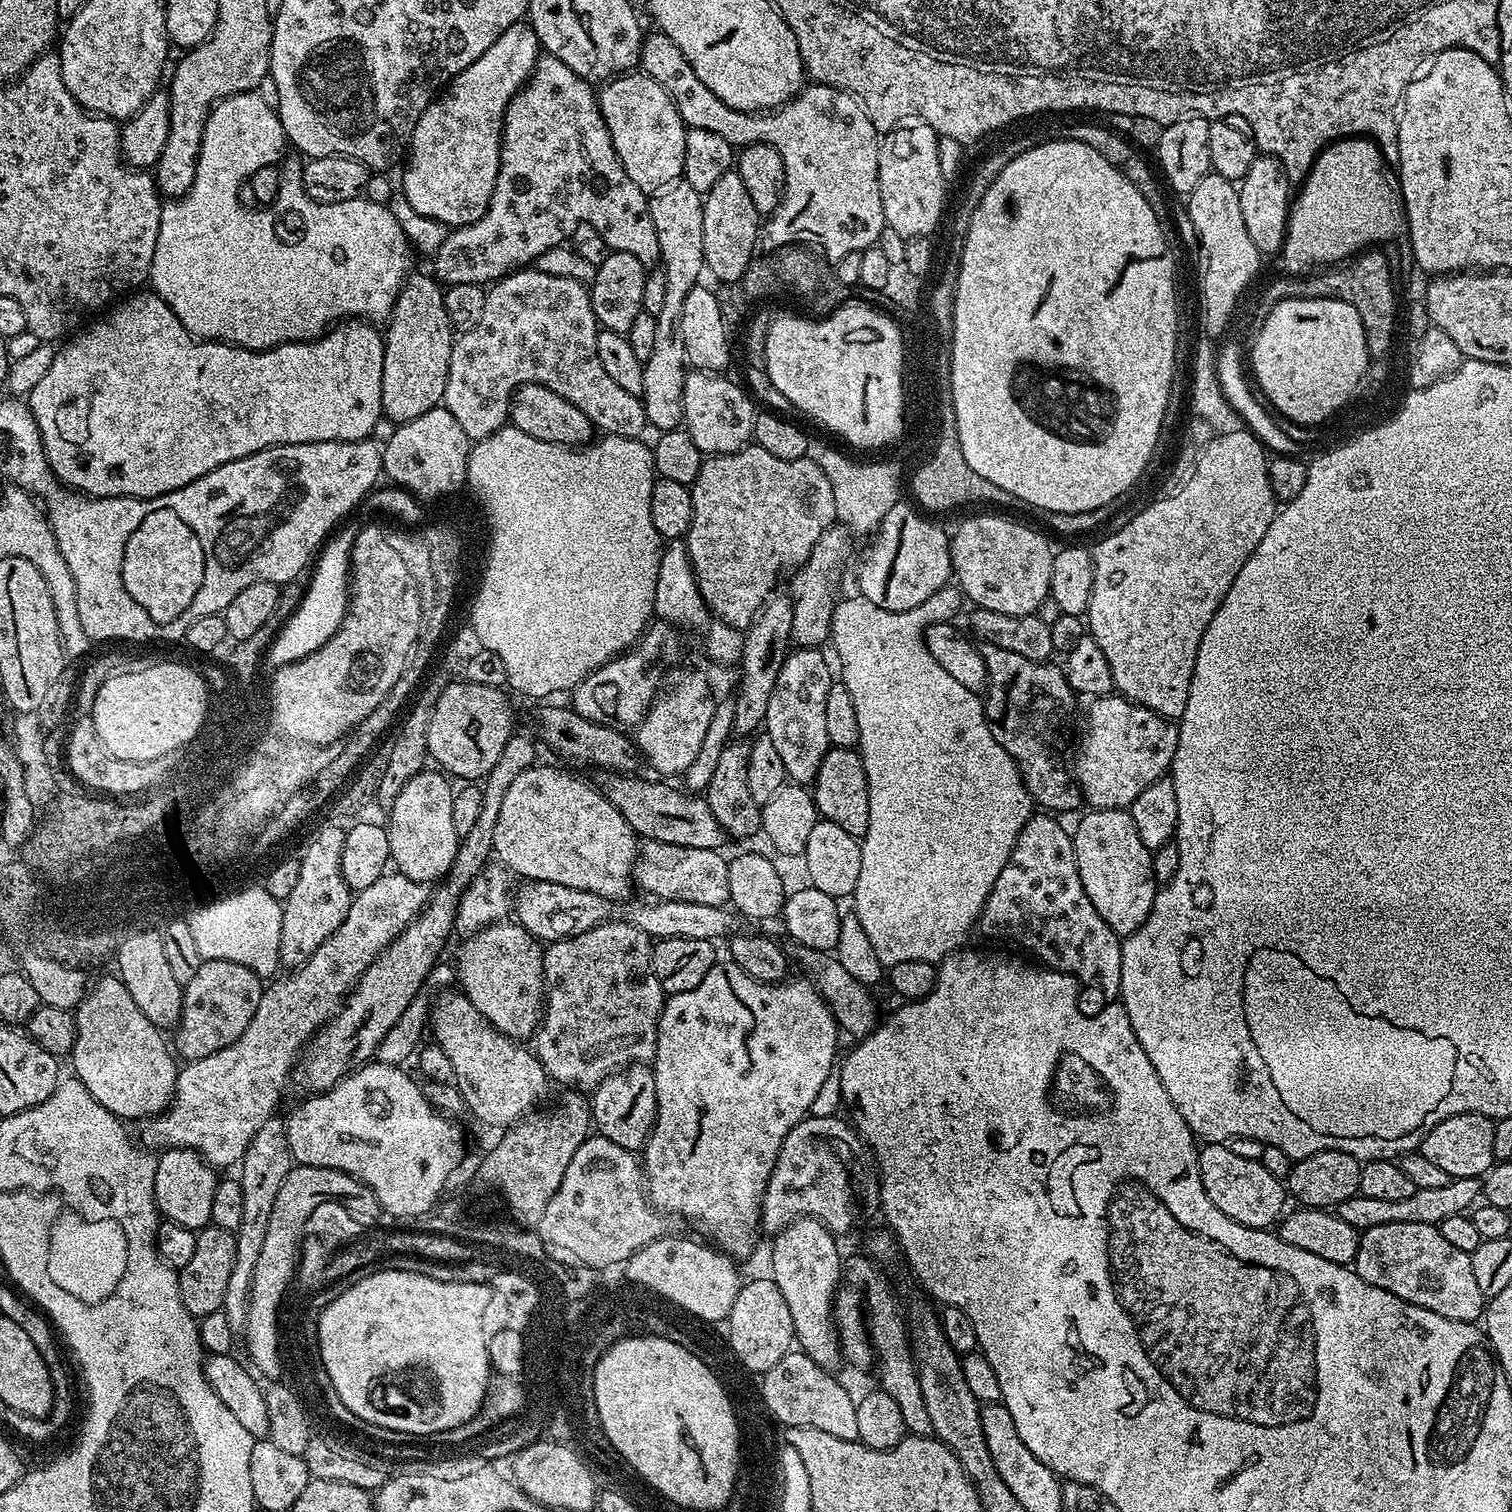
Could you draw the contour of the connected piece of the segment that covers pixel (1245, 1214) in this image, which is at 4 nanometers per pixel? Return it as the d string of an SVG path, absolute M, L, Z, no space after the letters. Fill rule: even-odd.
M1227 1143L1204 1144L1199 1153L1202 1186L1210 1202L1214 1202L1214 1206L1218 1206L1218 1210L1222 1210L1226 1218L1234 1218L1234 1222L1247 1228L1265 1230L1271 1229L1281 1219L1285 1211L1285 1185L1280 1178L1270 1174L1261 1161L1234 1154L1234 1150L1230 1150Z

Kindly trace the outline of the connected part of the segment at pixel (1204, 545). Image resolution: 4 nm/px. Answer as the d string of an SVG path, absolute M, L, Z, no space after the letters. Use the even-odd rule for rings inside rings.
M1245 430L1215 437L1202 450L1202 454L1194 466L1190 482L1187 482L1186 486L1182 486L1182 490L1178 494L1161 495L1160 500L1154 501L1153 504L1145 503L1136 517L1127 518L1124 525L1112 530L1105 540L1098 541L1096 548L1091 549L1094 586L1086 613L1087 635L1092 636L1094 642L1098 642L1098 646L1102 646L1102 654L1106 654L1106 662L1110 662L1110 674L1115 691L1128 700L1133 700L1135 704L1146 706L1159 716L1165 716L1173 722L1179 721L1181 714L1186 710L1186 698L1194 674L1194 662L1198 658L1198 642L1202 642L1202 634L1206 634L1206 626L1210 626L1210 618L1214 618L1222 598L1226 598L1226 590L1230 590L1230 586L1234 586L1234 578L1238 578L1238 570L1242 570L1242 566L1246 566L1246 558L1250 558L1250 554L1254 554L1258 542L1262 542L1262 534L1266 534L1270 522L1276 517L1278 501L1270 486L1269 459L1269 453L1264 445L1250 431Z

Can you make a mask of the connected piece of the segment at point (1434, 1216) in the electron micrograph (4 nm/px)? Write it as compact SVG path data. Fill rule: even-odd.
M1475 1176L1470 1178L1449 1179L1446 1186L1429 1186L1427 1190L1418 1188L1410 1198L1389 1202L1383 1198L1366 1198L1359 1194L1346 1198L1334 1210L1342 1222L1350 1222L1350 1226L1358 1229L1370 1226L1386 1226L1386 1222L1422 1222L1423 1224L1439 1225L1446 1222L1446 1218L1463 1216L1481 1199L1482 1184Z

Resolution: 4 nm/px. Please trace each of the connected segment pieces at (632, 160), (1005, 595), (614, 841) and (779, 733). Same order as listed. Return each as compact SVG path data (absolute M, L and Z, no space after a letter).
M639 70L617 76L599 89L598 99L602 118L610 130L610 138L626 174L634 186L646 194L655 194L684 175L686 134L688 128L678 114L670 94Z
M972 516L950 536L955 583L976 608L1030 616L1050 594L1054 548L1040 532L1008 516Z
M533 766L522 770L506 798L502 798L502 810L498 810L498 826L494 826L495 859L509 873L531 882L558 882L574 890L586 890L590 894L604 896L613 902L624 902L634 892L634 873L638 855L638 837L624 816L600 793L599 787L587 784L560 768Z
M796 648L789 651L782 662L782 670L778 670L778 678L774 682L774 694L770 694L770 706L766 706L766 718L762 728L774 742L778 755L782 757L782 766L786 766L788 780L811 785L818 774L818 766L822 766L822 758L829 750L826 738L826 694L830 694L830 686L834 683L834 668L828 665L820 648Z

